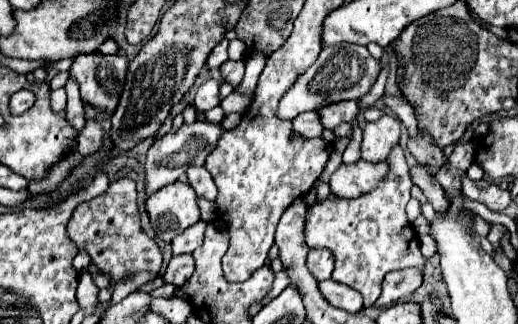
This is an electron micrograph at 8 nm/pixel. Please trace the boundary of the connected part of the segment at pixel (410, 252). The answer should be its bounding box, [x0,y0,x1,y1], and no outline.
[307,143,425,307]

